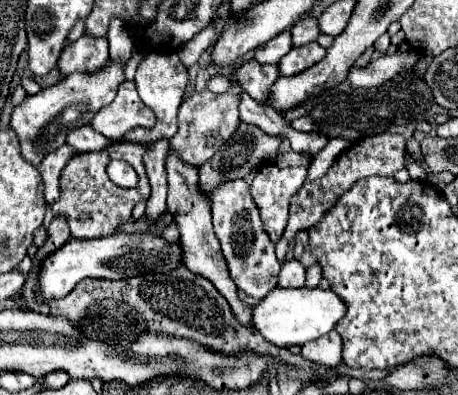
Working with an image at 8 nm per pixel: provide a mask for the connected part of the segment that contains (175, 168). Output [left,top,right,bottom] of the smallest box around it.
[166,149,252,325]

